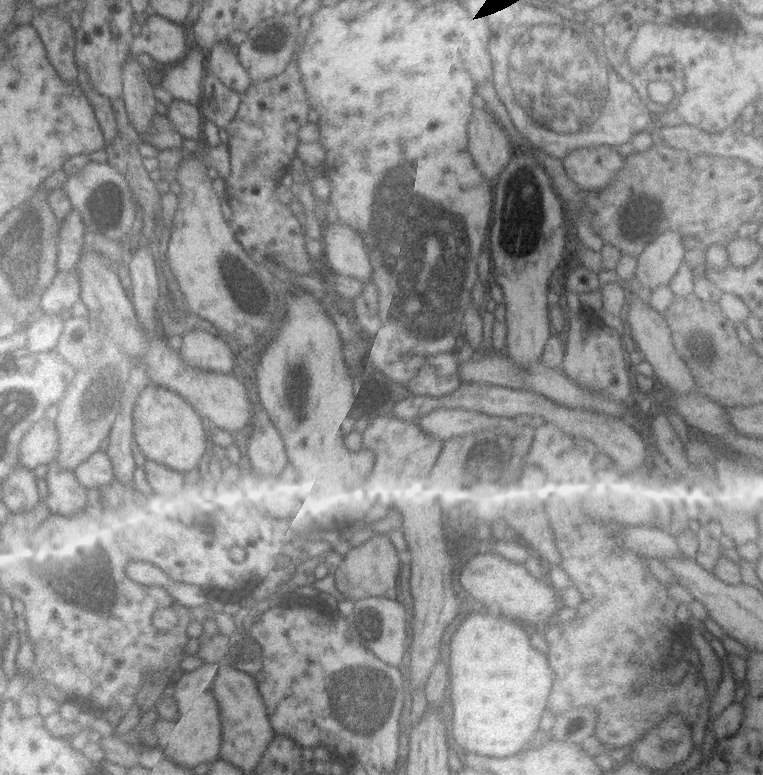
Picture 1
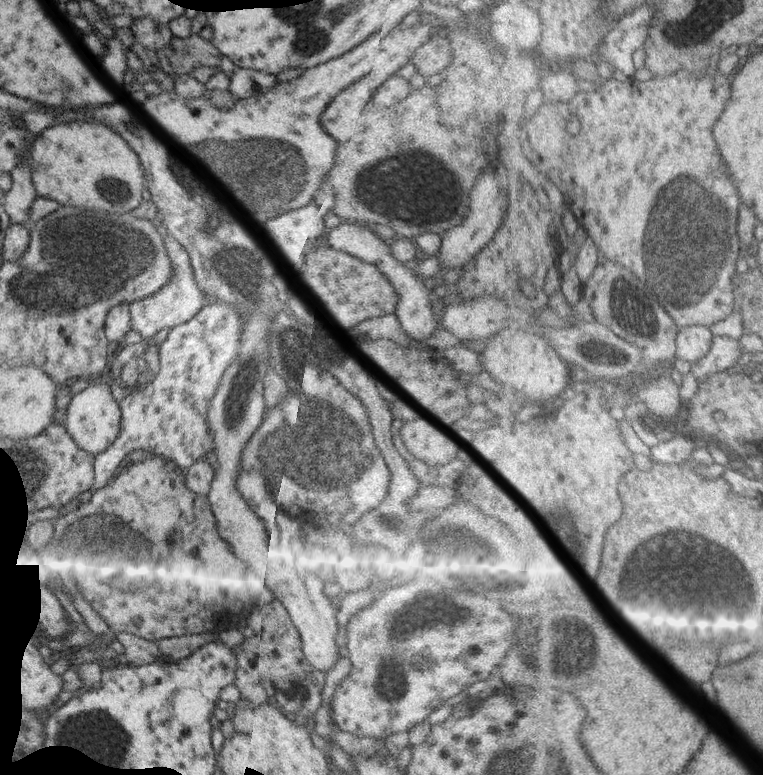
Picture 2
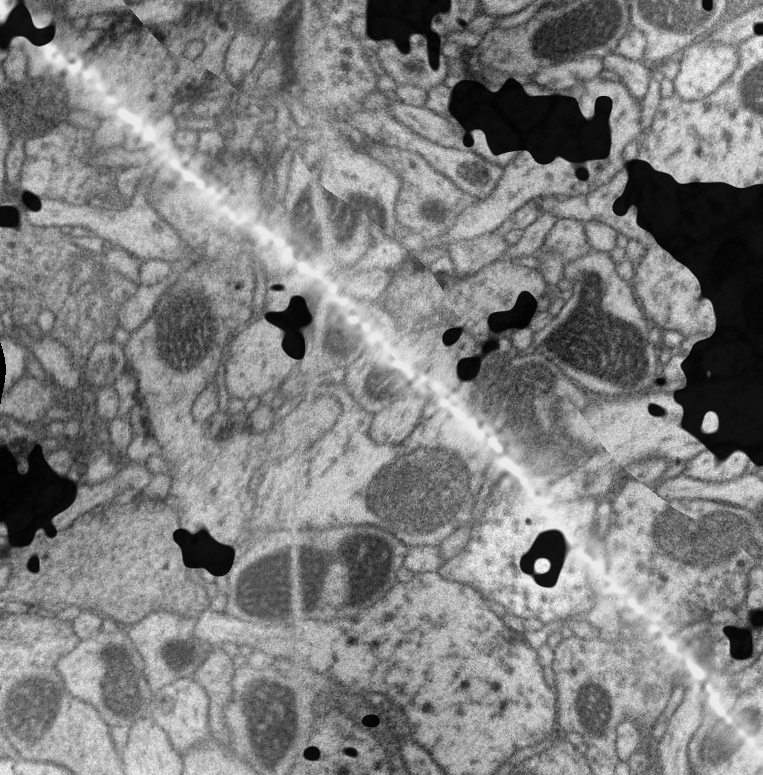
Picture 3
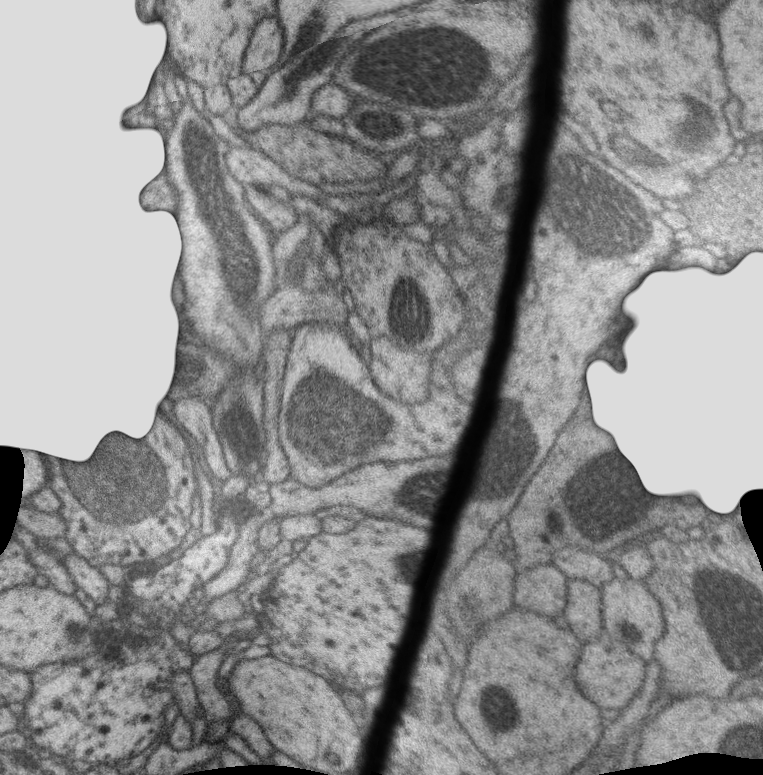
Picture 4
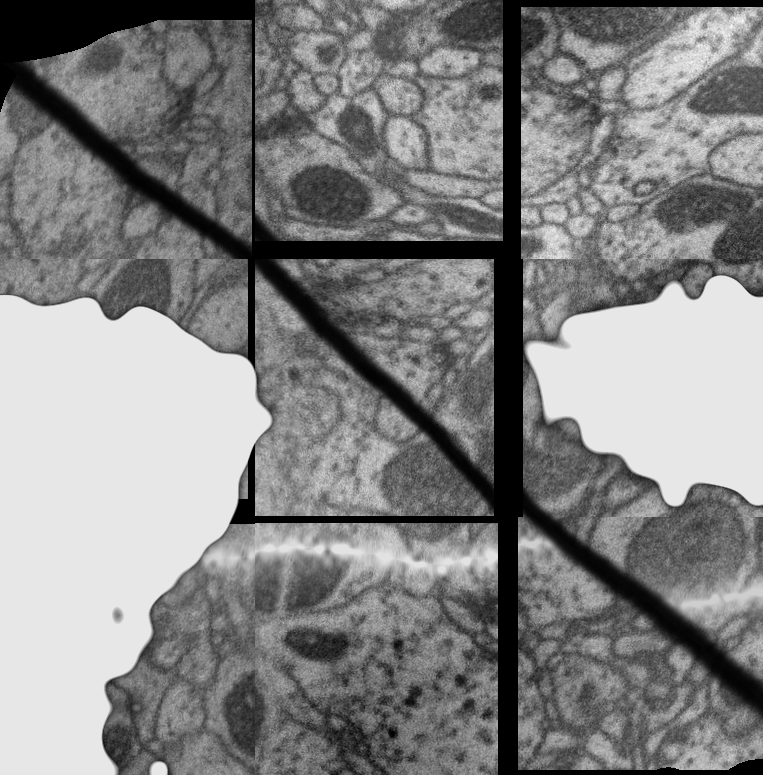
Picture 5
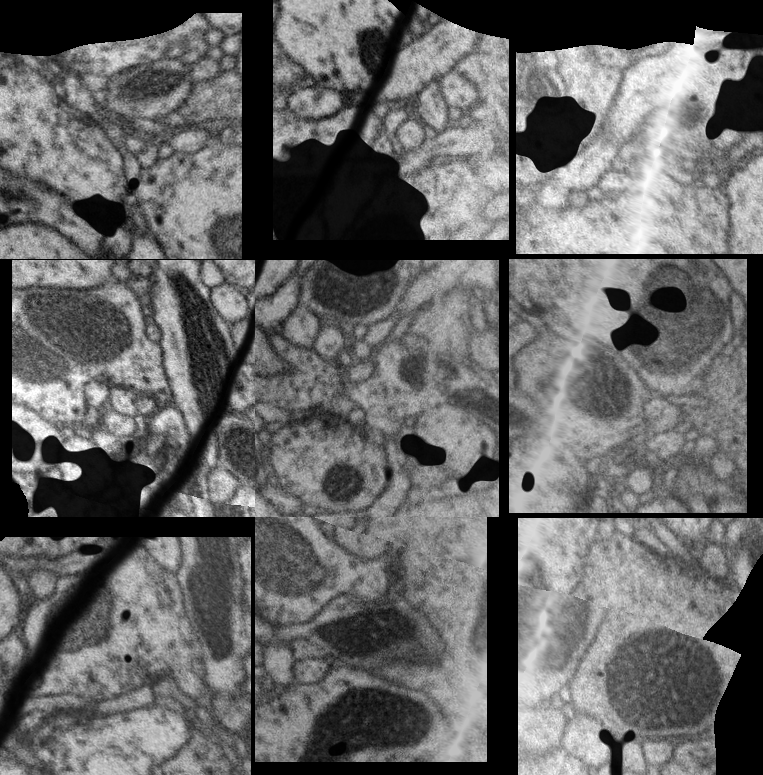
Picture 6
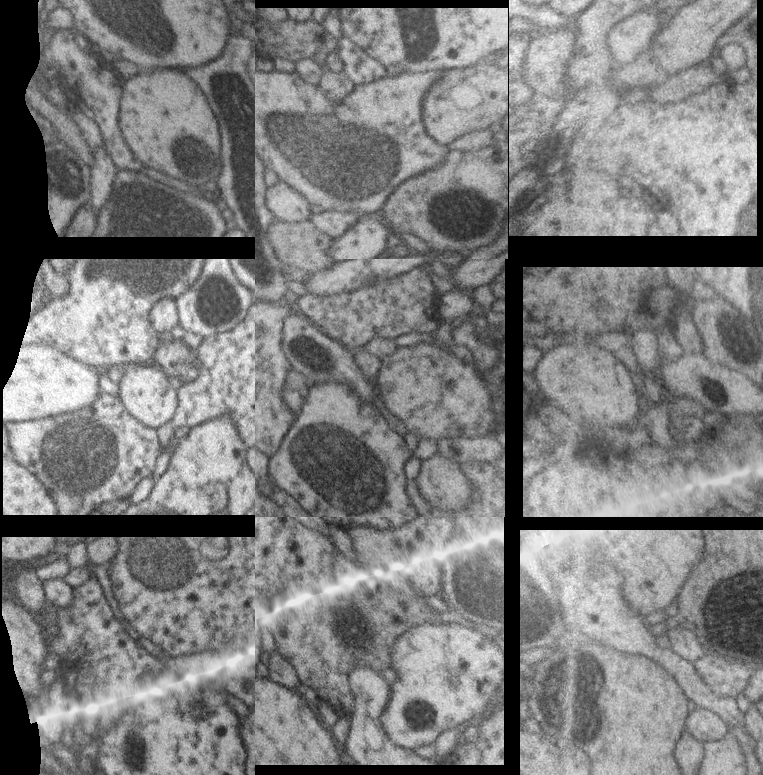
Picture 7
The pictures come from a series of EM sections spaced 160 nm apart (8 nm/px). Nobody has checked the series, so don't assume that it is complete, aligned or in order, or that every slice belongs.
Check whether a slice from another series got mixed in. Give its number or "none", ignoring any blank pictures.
1

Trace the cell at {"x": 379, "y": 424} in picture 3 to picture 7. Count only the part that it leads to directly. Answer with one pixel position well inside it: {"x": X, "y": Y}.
{"x": 441, "y": 482}

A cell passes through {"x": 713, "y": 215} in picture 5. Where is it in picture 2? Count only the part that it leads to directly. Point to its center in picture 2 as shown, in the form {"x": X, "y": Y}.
{"x": 53, "y": 306}

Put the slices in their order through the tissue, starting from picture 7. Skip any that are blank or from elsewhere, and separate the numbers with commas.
7, 2, 6, 4, 5, 3

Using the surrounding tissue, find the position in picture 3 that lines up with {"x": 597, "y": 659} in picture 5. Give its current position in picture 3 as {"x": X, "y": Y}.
{"x": 597, "y": 663}

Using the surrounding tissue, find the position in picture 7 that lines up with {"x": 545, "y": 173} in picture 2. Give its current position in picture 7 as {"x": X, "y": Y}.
{"x": 621, "y": 175}

